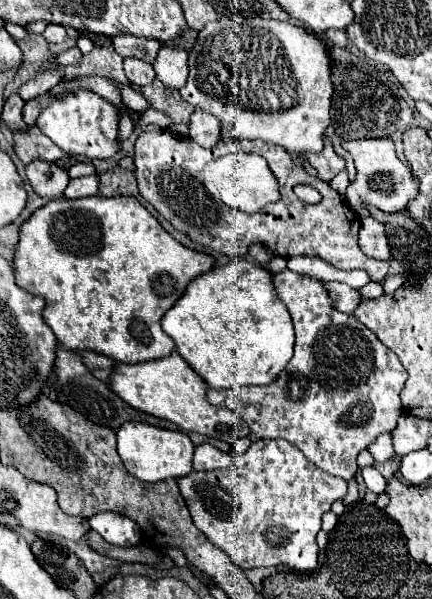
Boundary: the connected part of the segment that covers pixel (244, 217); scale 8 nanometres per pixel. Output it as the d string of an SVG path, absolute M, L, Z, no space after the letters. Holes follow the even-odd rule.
M166 129L146 131L136 141L134 165L136 165L136 179L138 179L140 195L162 217L166 217L178 231L186 233L198 245L210 247L230 257L244 257L254 243L260 243L268 247L274 255L284 257L284 259L306 255L306 257L324 259L326 263L334 265L336 269L344 269L344 271L364 269L370 275L370 279L376 283L382 283L388 273L390 261L380 261L360 251L358 213L346 205L344 197L338 191L334 191L330 183L318 177L310 177L278 145L264 143L264 141L220 139L216 147L202 149L192 139L178 139ZM234 151L254 151L268 161L270 169L274 171L282 187L282 199L278 203L264 207L264 211L258 211L258 213L246 213L240 209L232 209L224 205L222 201L216 201L212 195L206 195L206 187L202 187L202 167ZM298 183L314 187L322 195L322 201L316 205L308 205L300 201L292 191L292 187Z

